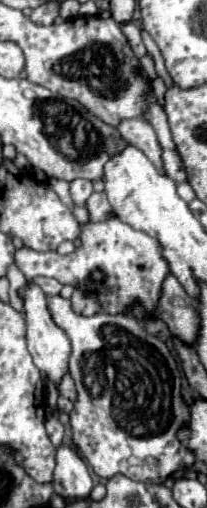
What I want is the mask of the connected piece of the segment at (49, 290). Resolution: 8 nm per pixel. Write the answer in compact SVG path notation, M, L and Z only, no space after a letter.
M35 277L33 279L37 285L41 285L41 289L45 291L45 295L47 297L53 297L53 295L57 295L61 289L63 289L63 285L57 281L57 279L49 279L49 277Z

